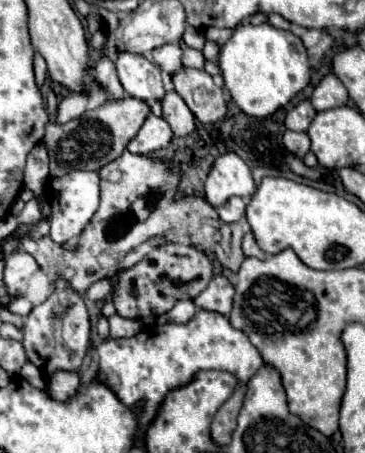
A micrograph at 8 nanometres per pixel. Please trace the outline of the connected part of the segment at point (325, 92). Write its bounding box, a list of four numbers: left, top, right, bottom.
[311,74,349,110]

